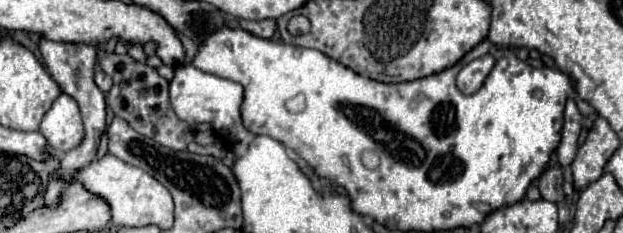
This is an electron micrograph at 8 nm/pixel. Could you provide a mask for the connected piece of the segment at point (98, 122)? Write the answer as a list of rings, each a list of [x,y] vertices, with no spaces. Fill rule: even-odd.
[[[42,39],[40,41],[40,51],[42,51],[46,67],[48,67],[50,75],[54,77],[54,81],[60,85],[60,89],[66,95],[70,95],[78,103],[82,119],[84,119],[84,133],[86,133],[82,143],[76,149],[62,155],[62,161],[60,161],[60,167],[58,167],[58,169],[62,169],[62,181],[58,181],[58,177],[50,179],[48,191],[44,195],[44,205],[54,207],[54,205],[58,205],[58,201],[62,201],[62,193],[72,183],[70,173],[74,173],[74,169],[82,169],[82,165],[90,165],[90,161],[94,161],[96,151],[98,151],[98,141],[100,141],[102,133],[106,131],[106,103],[104,103],[104,93],[94,83],[94,65],[96,65],[96,49],[94,49],[94,45],[56,43],[56,41]]]

